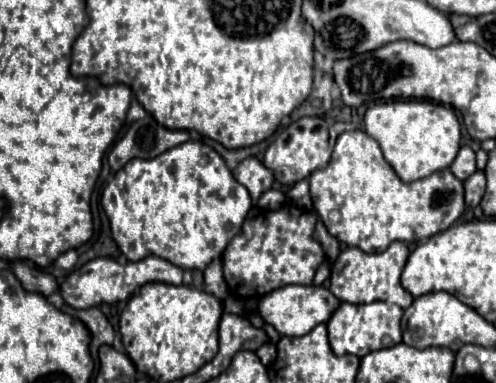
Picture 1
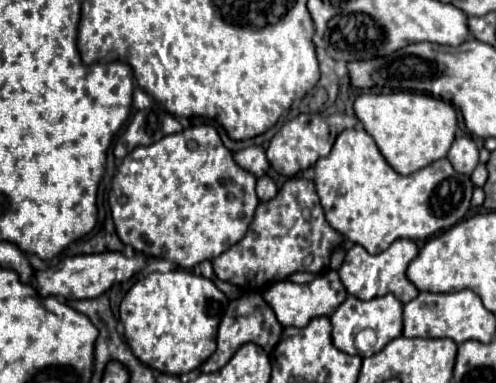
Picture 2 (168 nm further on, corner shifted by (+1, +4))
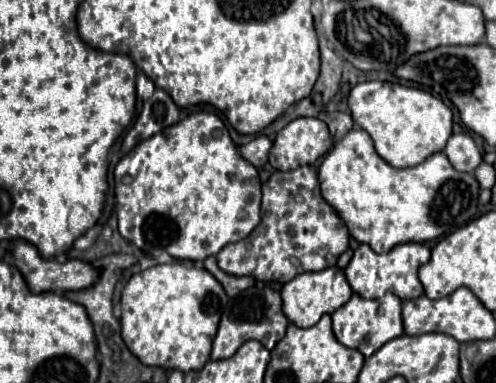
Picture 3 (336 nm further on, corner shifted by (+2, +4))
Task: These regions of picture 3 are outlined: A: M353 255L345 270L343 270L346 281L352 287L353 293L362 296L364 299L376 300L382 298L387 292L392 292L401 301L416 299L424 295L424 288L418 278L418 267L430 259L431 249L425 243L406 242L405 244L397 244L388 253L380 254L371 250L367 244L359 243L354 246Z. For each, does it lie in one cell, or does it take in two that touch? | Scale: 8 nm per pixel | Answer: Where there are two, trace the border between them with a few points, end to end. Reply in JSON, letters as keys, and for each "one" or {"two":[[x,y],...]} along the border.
{"A":"one"}

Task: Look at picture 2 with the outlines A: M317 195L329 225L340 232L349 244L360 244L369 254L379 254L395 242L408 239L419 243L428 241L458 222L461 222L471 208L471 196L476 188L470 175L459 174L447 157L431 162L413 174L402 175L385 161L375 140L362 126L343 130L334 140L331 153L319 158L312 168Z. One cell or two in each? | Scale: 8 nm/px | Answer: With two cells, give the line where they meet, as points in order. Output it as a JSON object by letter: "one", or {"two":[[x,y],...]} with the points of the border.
{"A":"one"}

